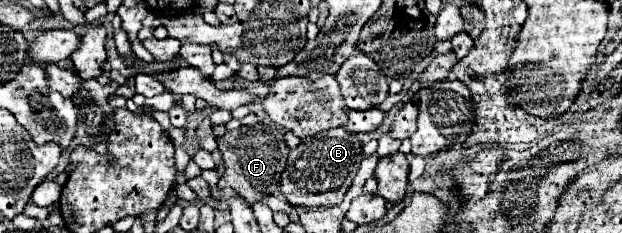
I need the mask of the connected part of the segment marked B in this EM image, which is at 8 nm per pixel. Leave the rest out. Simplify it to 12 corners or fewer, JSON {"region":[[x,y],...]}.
{"region":[[345,127],[303,139],[279,191],[291,205],[335,207],[363,159]]}

